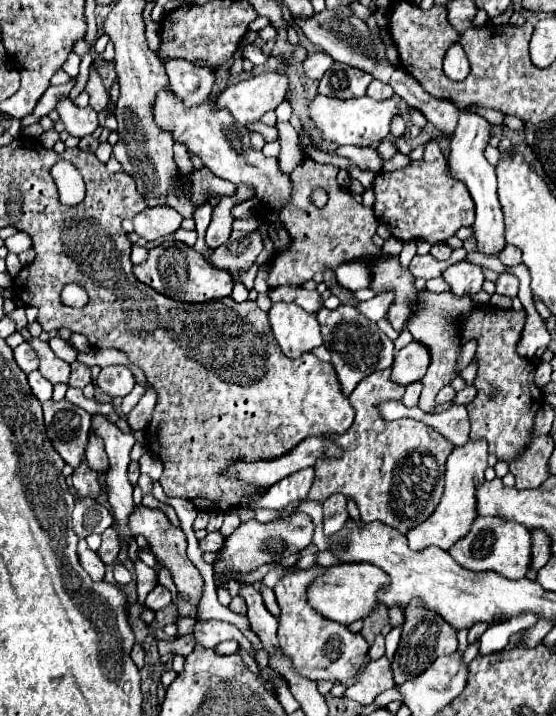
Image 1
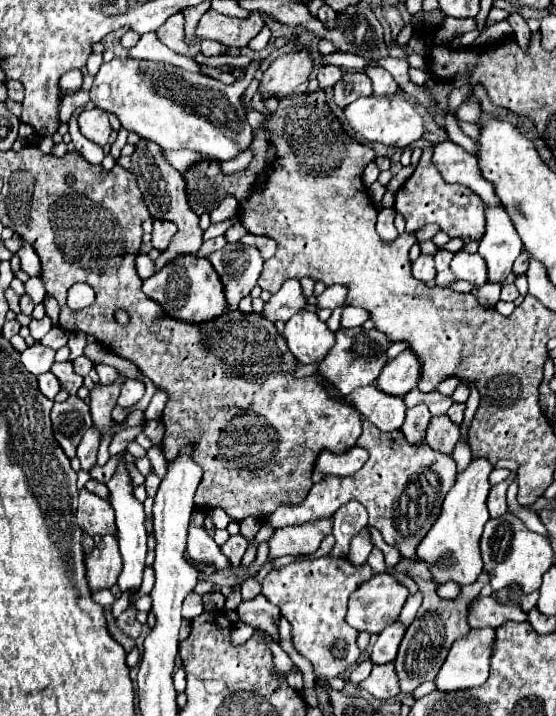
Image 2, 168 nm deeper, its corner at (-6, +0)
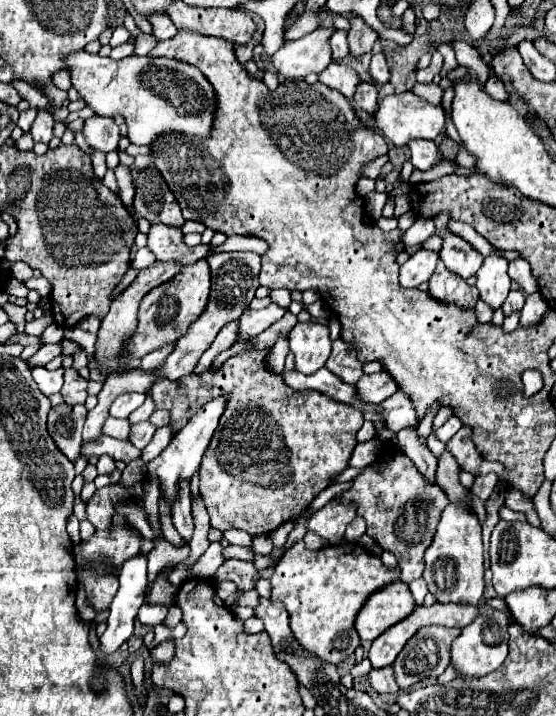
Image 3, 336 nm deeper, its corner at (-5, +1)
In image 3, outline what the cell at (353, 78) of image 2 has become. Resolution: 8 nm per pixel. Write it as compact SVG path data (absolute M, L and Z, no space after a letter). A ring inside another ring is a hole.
M362 82L358 84L358 90L356 90L356 96L354 96L354 106L366 110L368 114L374 114L374 108L376 108L376 98L378 98L378 90L372 82Z

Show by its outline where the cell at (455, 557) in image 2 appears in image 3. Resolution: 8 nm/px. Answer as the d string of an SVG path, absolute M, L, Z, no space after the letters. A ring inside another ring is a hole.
M456 502L448 504L446 510L442 512L442 520L438 524L436 536L426 550L426 570L424 570L424 580L428 582L428 590L434 594L436 602L448 604L478 604L482 594L484 594L484 546L482 546L482 528L478 524L478 518L470 512L466 502Z

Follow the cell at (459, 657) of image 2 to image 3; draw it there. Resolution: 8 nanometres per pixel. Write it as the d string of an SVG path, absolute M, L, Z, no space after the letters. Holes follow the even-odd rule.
M484 606L474 622L462 628L462 634L452 644L452 664L456 666L458 676L484 676L494 672L508 656L508 626L510 620L504 612Z

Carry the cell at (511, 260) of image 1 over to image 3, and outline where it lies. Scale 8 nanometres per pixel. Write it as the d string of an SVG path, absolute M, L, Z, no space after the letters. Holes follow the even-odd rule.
M516 258L508 264L508 276L524 290L524 294L532 294L538 290L538 284L530 272L530 264L524 258Z

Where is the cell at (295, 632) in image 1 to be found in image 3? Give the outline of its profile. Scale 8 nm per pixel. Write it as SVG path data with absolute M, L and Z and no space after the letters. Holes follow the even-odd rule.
M304 542L286 550L280 564L274 568L272 600L286 606L290 614L290 628L296 640L324 662L338 664L354 654L360 646L360 636L354 628L358 608L378 588L384 588L400 580L400 568L386 568L378 556L360 544L346 542L338 546L326 546L320 550L308 550Z

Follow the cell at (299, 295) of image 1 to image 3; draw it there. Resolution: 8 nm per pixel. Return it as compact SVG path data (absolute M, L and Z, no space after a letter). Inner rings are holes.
M270 304L262 310L246 310L242 316L240 316L240 324L238 324L238 334L236 338L238 340L248 340L248 338L254 338L258 336L260 332L264 332L266 328L270 328L276 320L280 320L282 316L286 314L284 308L280 308L278 304Z

